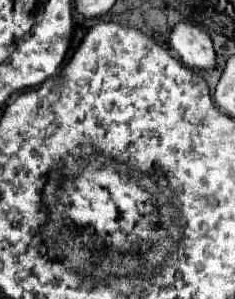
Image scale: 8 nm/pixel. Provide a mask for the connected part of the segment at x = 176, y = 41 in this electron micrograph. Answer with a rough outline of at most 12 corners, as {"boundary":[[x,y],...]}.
{"boundary":[[189,20],[171,30],[187,68],[215,66],[211,36]]}

